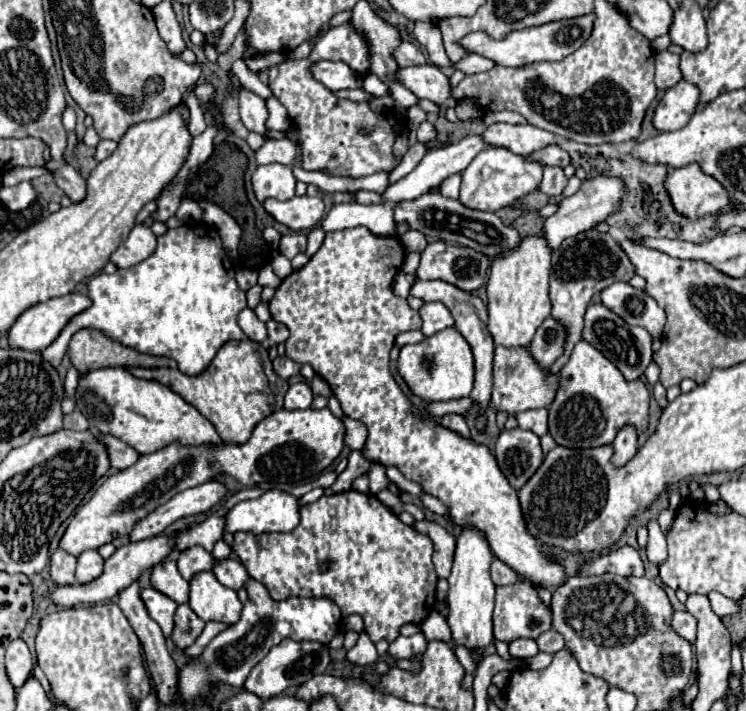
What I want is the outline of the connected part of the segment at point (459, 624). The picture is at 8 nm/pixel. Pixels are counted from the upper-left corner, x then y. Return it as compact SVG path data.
M464 527L462 535L456 539L456 555L452 575L448 577L448 625L452 631L454 645L466 647L470 653L484 649L494 643L492 633L492 609L494 609L494 583L490 579L492 551L484 535L474 527Z

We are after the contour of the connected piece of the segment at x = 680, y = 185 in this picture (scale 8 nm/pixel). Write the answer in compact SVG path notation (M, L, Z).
M698 165L672 169L664 181L668 197L680 215L686 219L702 219L722 211L730 203L728 191L710 175L704 175Z

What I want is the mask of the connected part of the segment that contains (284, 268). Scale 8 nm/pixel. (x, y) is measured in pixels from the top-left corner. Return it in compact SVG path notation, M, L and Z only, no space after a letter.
M276 255L276 257L272 259L272 267L274 267L274 273L276 273L280 279L284 279L284 277L288 277L288 275L292 273L292 265L290 265L290 261L288 261L284 255Z

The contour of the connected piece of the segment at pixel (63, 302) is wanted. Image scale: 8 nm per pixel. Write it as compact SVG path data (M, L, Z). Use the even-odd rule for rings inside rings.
M68 293L68 295L62 295L62 297L56 297L56 299L48 299L44 303L36 303L32 307L28 307L16 321L14 325L10 327L8 331L8 343L10 347L20 347L20 349L26 349L26 351L44 351L56 337L58 333L62 331L62 327L80 311L84 311L86 307L90 305L90 299L86 295L80 295L80 293Z

